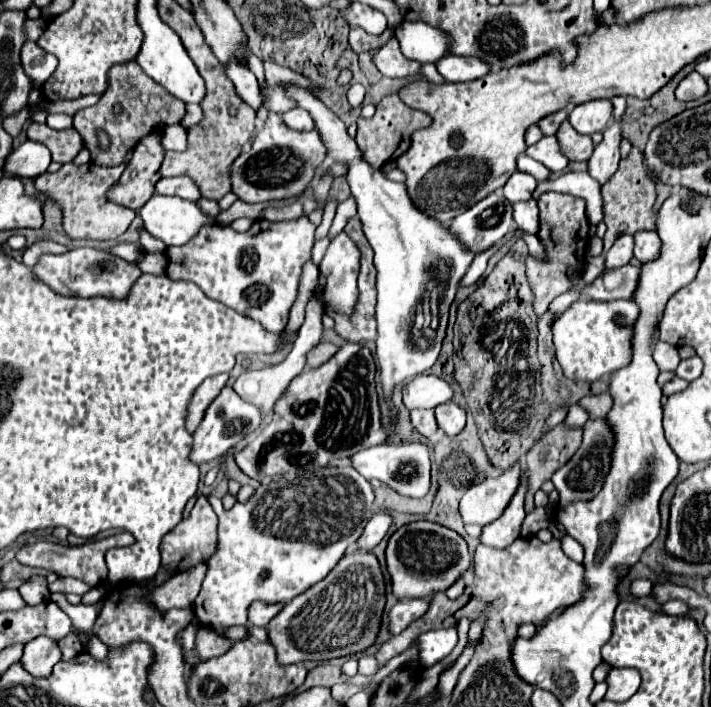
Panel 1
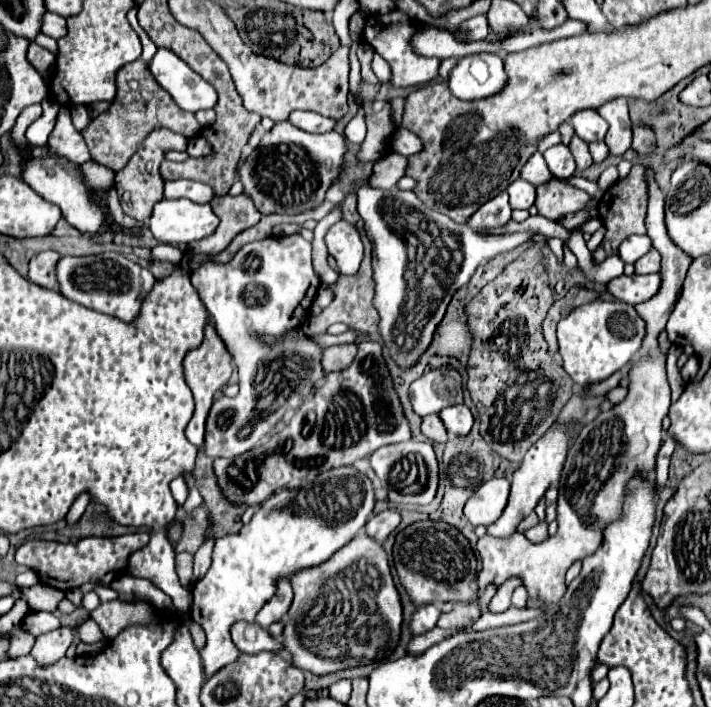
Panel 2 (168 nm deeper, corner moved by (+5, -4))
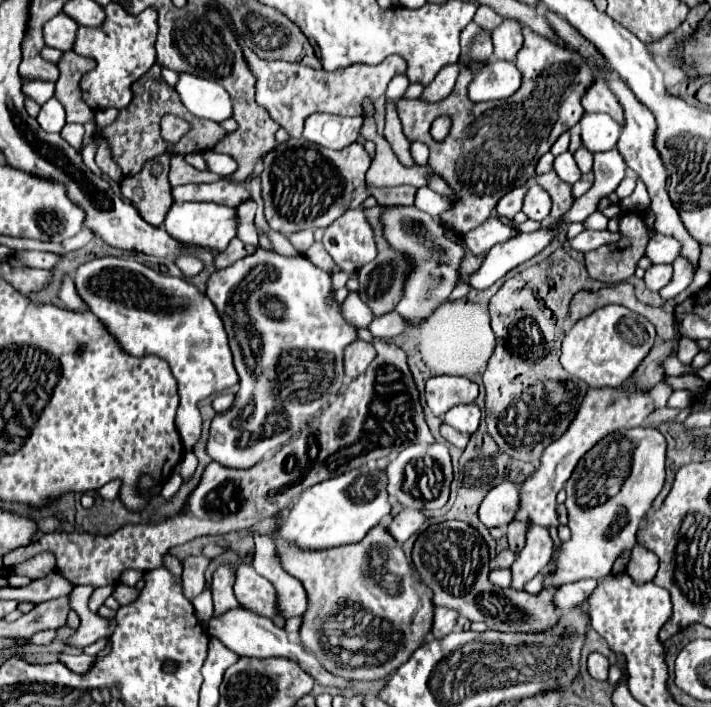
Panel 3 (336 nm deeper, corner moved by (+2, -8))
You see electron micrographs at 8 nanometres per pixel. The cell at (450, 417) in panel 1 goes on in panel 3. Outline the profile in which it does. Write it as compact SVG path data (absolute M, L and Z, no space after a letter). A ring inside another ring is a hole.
M465 404L465 406L455 406L445 414L445 422L459 430L461 434L473 434L479 426L481 412L475 404Z

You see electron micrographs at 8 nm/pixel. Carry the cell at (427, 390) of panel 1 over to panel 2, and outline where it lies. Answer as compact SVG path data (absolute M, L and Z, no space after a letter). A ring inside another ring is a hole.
M452 368L432 370L412 382L410 394L416 414L438 414L448 406L464 402L462 376Z

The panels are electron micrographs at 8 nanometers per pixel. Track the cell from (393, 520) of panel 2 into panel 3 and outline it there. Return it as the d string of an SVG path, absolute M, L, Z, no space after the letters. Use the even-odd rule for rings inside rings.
M403 510L397 516L393 516L393 520L387 524L387 530L399 544L403 544L411 534L415 534L421 528L423 520L425 516L419 510Z

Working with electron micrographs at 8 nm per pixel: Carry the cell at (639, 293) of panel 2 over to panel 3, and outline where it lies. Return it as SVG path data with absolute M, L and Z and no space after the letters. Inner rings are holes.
M677 258L677 260L673 262L671 282L659 290L659 296L661 296L663 300L675 298L677 294L681 294L681 292L691 284L693 274L695 274L695 270L691 268L691 264L687 264L687 260L683 260L683 258Z

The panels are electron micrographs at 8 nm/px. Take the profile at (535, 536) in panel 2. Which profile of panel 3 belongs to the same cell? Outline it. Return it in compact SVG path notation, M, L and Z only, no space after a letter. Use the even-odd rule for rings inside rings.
M531 526L527 530L527 542L511 566L511 588L523 590L549 562L553 552L553 538L543 526Z

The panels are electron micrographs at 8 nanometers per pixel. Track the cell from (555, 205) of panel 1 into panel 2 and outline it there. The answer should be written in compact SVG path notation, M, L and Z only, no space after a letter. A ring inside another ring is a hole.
M552 178L544 184L538 186L538 198L536 198L536 208L538 214L550 220L560 220L568 212L578 212L588 204L590 196L568 184L566 180Z

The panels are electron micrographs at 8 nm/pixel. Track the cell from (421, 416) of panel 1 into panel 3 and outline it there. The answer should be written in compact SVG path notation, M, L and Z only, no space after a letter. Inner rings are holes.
M441 424L441 426L439 426L439 432L441 432L441 436L443 436L449 444L453 444L453 446L457 446L457 448L461 448L461 450L467 446L469 436L463 436L463 434L457 432L455 428L451 428L451 426L447 426L447 424Z

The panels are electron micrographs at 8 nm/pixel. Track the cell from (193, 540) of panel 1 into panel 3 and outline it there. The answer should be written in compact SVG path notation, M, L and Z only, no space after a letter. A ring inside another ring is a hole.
M185 450L183 460L181 460L179 468L175 468L175 472L177 472L185 482L189 482L191 476L195 474L195 468L197 468L197 458L195 458L193 450Z

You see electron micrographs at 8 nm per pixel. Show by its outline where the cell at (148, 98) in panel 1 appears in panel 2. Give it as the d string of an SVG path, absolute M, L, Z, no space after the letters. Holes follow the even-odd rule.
M136 60L126 64L116 78L118 94L112 100L110 108L92 120L92 124L82 132L84 140L90 148L92 160L118 172L122 170L128 160L136 154L138 146L146 140L146 136L156 128L168 128L172 132L178 132L186 138L192 138L200 132L200 124L192 112L184 112L168 92L156 84L154 76L148 72L148 64L144 60Z

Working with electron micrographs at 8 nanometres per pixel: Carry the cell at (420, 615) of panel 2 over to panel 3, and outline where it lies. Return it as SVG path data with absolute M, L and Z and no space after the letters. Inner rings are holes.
M435 608L433 614L433 626L431 626L431 634L433 638L443 638L449 632L453 632L455 628L455 620L457 620L457 612L451 608Z

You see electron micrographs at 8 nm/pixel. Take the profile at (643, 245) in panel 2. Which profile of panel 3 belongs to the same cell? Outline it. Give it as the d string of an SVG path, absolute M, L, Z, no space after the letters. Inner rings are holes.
M655 234L645 248L645 256L653 264L671 264L679 256L679 242L675 242L673 238Z

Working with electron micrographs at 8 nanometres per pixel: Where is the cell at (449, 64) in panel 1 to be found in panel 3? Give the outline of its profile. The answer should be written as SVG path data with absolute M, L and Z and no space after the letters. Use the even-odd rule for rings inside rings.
M491 60L479 68L467 88L471 102L489 102L509 98L521 84L521 72L515 62Z

